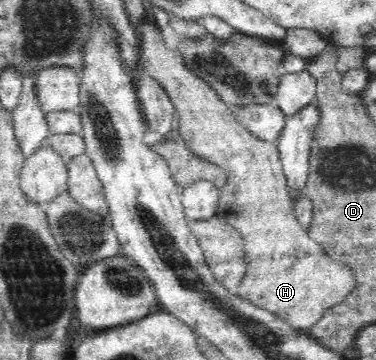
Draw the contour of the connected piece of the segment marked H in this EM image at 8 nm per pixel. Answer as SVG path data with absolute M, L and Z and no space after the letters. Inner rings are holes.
M145 19L135 22L140 37L141 70L154 78L170 96L176 108L176 127L181 141L193 154L211 164L217 164L227 172L227 184L221 188L217 216L223 216L243 236L247 272L239 286L239 296L284 320L293 330L307 332L315 326L325 312L333 305L339 304L357 286L351 270L345 264L339 264L327 258L317 242L313 242L294 213L294 202L289 195L287 179L282 169L278 146L273 142L259 140L251 134L232 113L230 106L201 77L185 65L177 49L169 50L162 29L157 24L149 24Z

